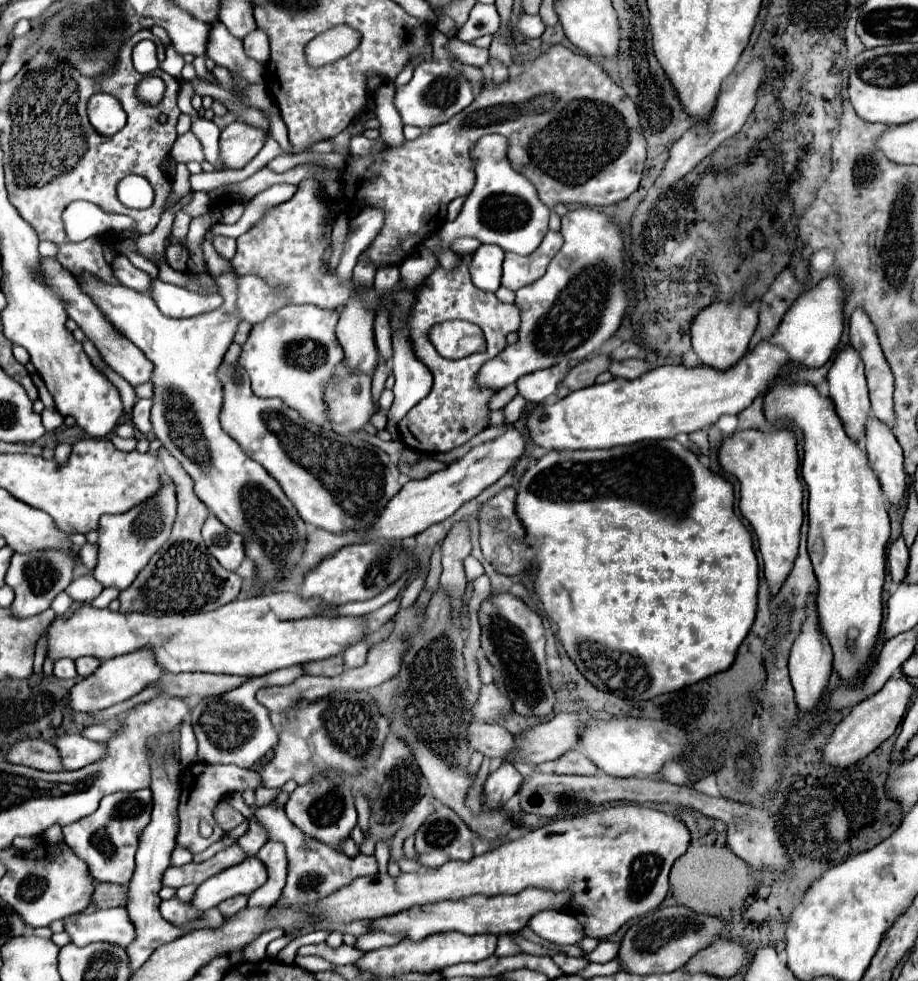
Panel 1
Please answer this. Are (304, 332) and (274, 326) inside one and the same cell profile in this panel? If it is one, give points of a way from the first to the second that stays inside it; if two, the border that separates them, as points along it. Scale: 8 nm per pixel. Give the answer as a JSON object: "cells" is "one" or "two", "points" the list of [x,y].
{"cells":"one","points":[[285,337]]}

